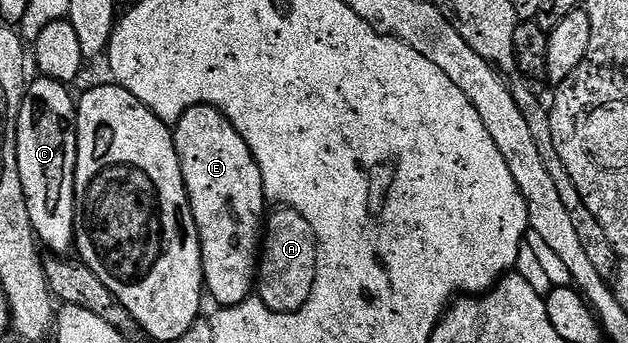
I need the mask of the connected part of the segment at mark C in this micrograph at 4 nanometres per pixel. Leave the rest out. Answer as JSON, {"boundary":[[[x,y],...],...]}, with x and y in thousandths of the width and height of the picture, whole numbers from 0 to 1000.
{"boundary":[[[59,222],[40,254],[33,280],[33,324],[27,341],[27,499],[37,536],[43,618],[49,630],[53,676],[64,714],[91,746],[108,743],[119,717],[116,644],[119,606],[119,490],[123,487],[123,297],[110,277],[111,254],[84,227]]]}

